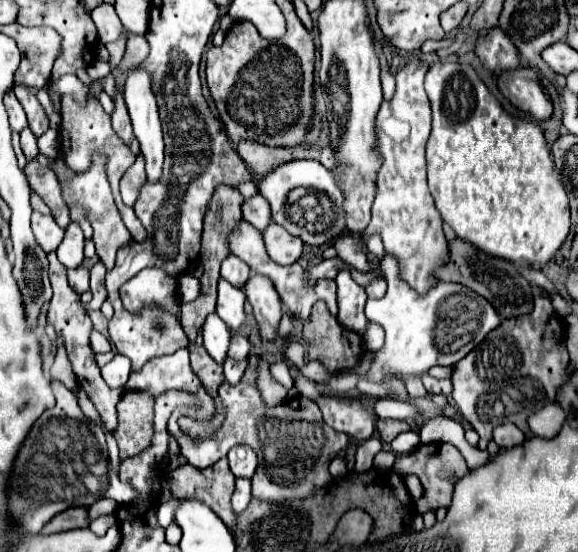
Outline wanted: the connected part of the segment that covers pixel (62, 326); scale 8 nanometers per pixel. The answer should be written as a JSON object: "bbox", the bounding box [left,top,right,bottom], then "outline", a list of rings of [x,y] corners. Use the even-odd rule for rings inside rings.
{"bbox":[47,253,123,433],"outline":[[[49,253],[49,279],[51,279],[51,287],[53,287],[53,299],[51,299],[51,305],[49,305],[49,313],[47,313],[47,323],[55,327],[57,333],[61,333],[65,337],[65,347],[67,347],[67,353],[69,353],[69,359],[73,363],[73,371],[77,375],[77,383],[79,387],[87,393],[87,397],[93,401],[95,409],[99,411],[101,415],[101,421],[105,425],[105,429],[109,433],[113,433],[117,429],[117,409],[115,405],[119,403],[121,395],[123,395],[123,389],[111,389],[107,387],[107,383],[101,379],[101,373],[99,373],[99,367],[95,363],[95,355],[93,355],[93,349],[89,345],[89,333],[93,329],[91,325],[91,319],[79,299],[79,295],[69,287],[67,283],[67,275],[65,275],[65,267],[59,263],[57,255],[55,253]]]}

